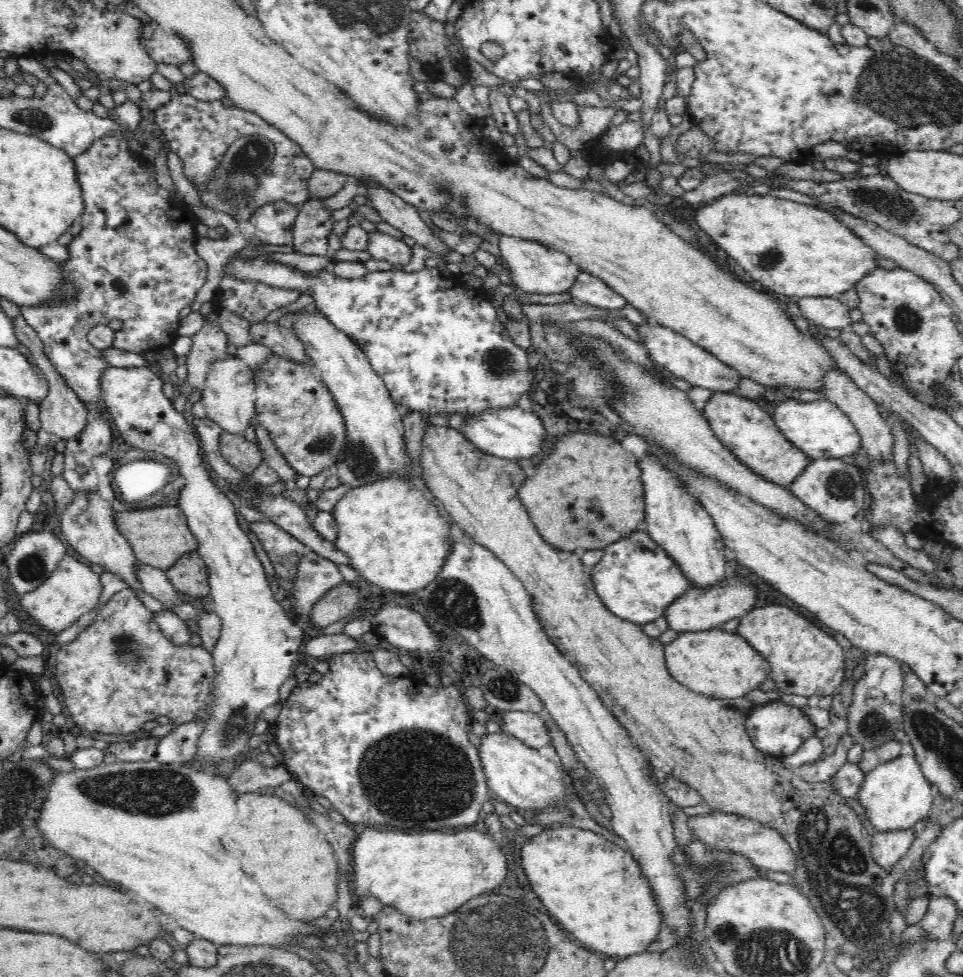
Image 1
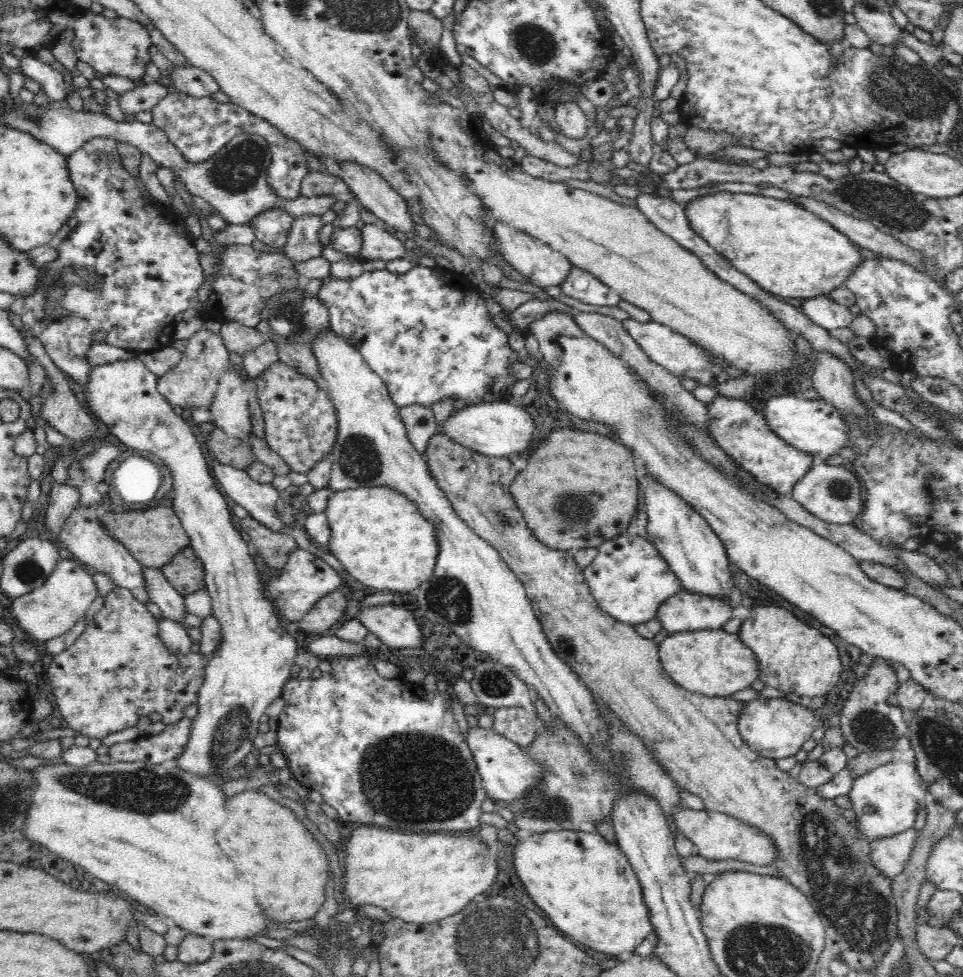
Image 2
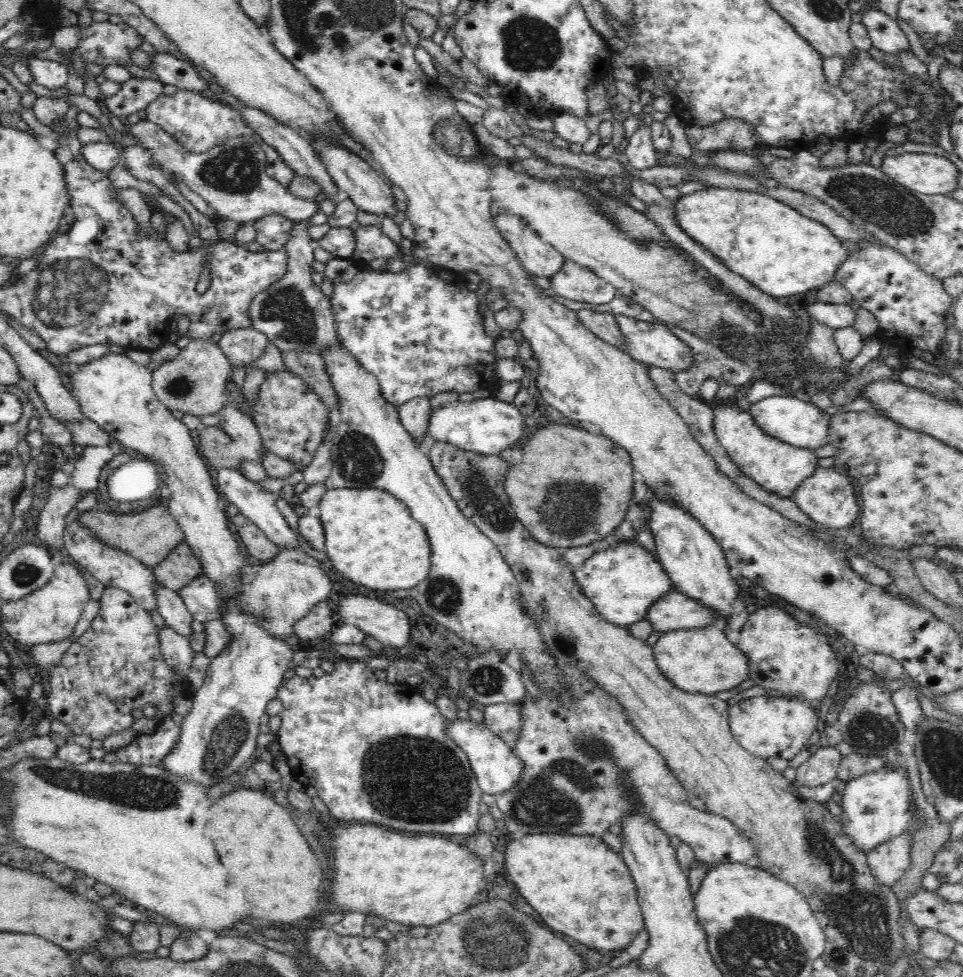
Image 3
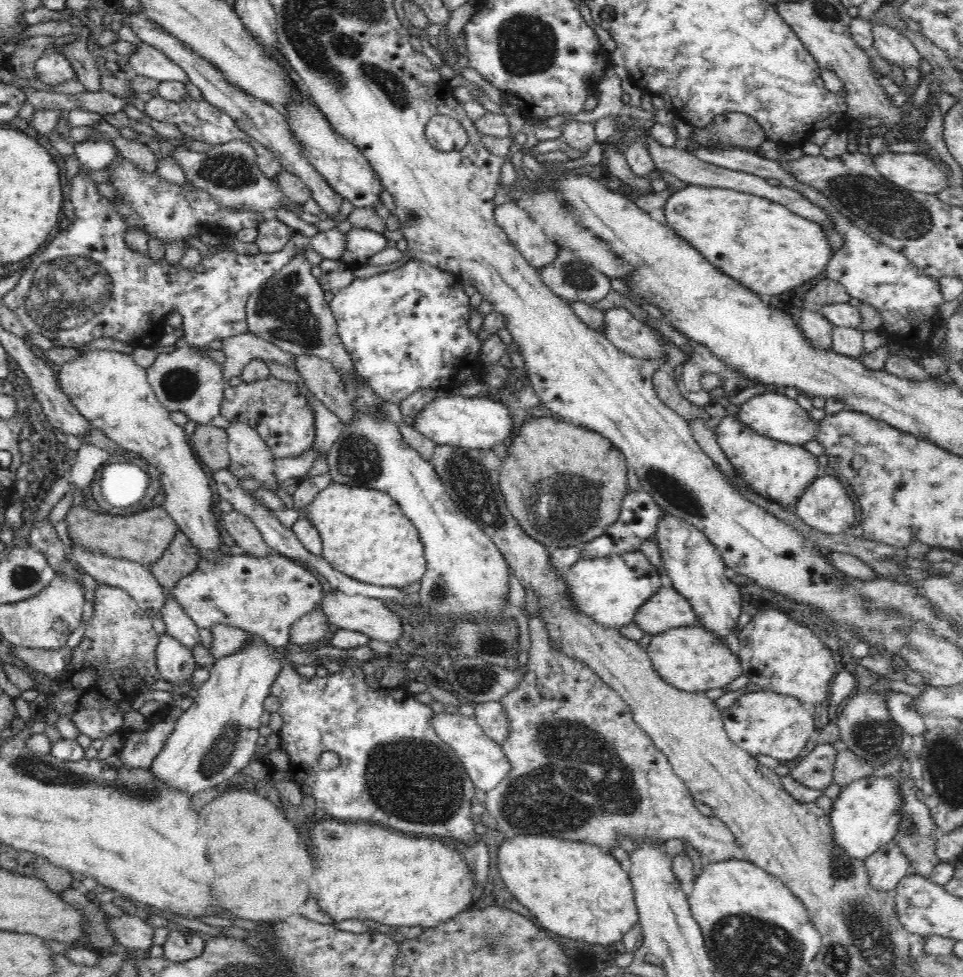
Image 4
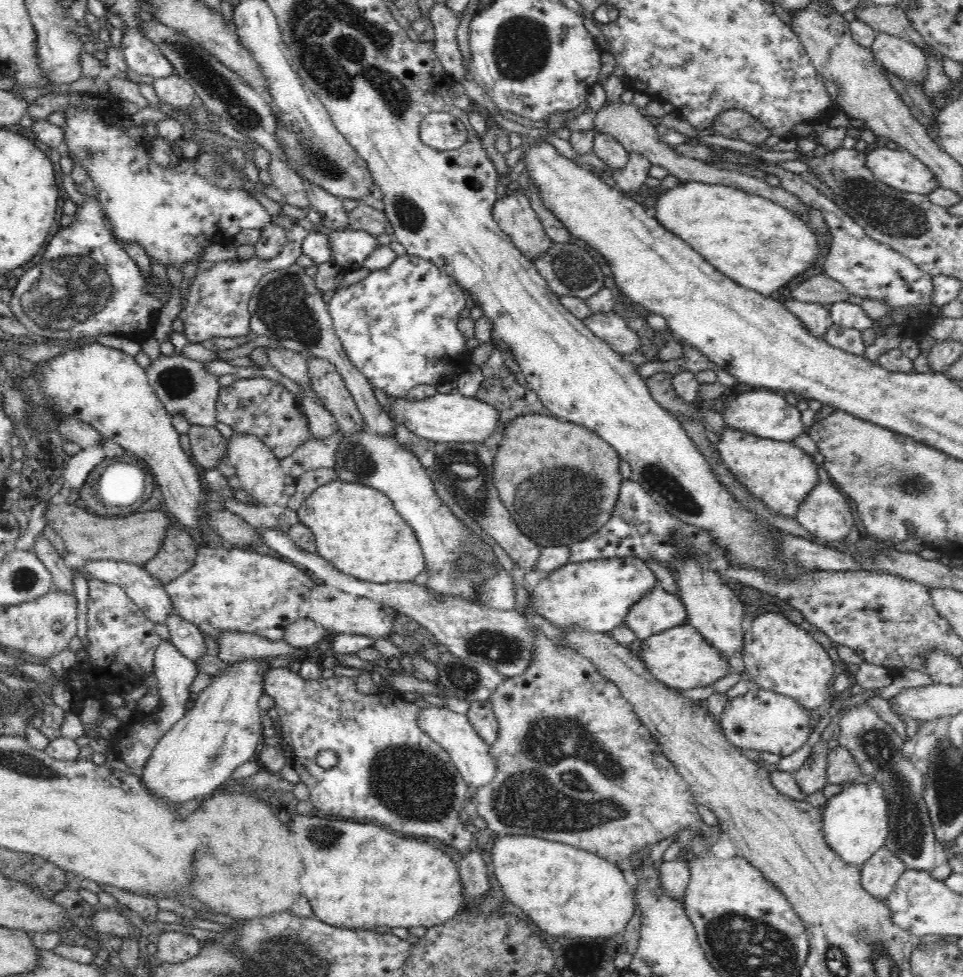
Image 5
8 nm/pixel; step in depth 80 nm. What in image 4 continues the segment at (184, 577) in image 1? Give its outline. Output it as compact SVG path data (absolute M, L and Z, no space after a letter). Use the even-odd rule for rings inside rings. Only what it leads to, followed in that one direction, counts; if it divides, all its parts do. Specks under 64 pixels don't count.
M178 529L162 556L148 567L163 587L172 588L197 567L199 558L194 543L182 529Z

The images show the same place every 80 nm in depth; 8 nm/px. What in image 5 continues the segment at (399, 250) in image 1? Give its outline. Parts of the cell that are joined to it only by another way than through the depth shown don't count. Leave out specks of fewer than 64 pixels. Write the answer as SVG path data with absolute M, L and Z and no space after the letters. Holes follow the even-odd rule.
M345 228L330 232L331 261L339 270L360 270L364 259L380 245L376 236L362 230Z

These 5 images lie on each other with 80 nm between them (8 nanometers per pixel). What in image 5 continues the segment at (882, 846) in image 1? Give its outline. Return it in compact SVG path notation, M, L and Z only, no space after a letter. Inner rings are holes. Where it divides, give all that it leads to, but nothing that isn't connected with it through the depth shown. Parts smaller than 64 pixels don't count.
M884 846L863 865L862 887L878 900L884 900L906 870L906 864Z

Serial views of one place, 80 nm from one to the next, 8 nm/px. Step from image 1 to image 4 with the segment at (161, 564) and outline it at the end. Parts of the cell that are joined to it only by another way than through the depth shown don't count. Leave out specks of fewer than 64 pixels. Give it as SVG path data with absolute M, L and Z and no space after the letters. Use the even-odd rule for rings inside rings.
M74 506L68 510L65 521L67 533L73 544L81 544L81 548L108 557L124 558L145 566L156 562L172 542L179 528L176 521L164 511L164 508L150 508L132 516L110 516L96 514L90 508Z

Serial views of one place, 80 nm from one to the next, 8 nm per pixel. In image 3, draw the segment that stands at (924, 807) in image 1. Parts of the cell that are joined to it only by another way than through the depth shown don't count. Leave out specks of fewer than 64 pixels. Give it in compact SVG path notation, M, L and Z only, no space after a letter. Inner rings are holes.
M896 761L896 765L895 771L884 771L882 768L847 781L841 793L839 805L843 811L837 819L852 843L866 851L866 854L880 844L902 835L916 811L908 777L900 763Z

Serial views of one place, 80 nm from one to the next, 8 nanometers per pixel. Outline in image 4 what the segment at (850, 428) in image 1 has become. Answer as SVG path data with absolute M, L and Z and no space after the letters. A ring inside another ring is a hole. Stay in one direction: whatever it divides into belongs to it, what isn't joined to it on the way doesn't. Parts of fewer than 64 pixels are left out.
M772 392L752 396L748 402L739 406L739 410L735 411L735 416L738 417L740 423L761 436L788 444L804 446L807 442L816 440L816 434L820 430L820 422L812 421L810 412L802 409L796 400L790 400L785 395Z

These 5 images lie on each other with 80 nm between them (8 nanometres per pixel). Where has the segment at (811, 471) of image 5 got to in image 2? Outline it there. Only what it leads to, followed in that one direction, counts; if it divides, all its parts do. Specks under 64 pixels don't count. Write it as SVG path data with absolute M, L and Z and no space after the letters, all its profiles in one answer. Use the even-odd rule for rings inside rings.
M719 395L708 404L709 432L717 445L739 466L746 470L759 484L778 495L790 496L798 480L814 464L812 455L798 450L780 439L768 427L761 411L756 411L746 400L724 398Z

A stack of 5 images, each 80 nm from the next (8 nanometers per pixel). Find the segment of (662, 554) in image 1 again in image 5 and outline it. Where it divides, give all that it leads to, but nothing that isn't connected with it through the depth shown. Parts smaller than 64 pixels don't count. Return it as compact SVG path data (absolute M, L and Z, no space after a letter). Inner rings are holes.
M635 556L568 563L533 583L525 616L540 614L563 632L570 632L576 624L588 632L614 630L623 624L632 604L658 584L646 561Z

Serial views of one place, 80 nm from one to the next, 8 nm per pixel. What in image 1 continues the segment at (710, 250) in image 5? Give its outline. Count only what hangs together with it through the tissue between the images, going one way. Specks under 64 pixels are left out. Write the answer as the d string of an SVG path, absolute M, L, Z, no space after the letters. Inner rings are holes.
M739 191L696 206L695 219L700 230L704 230L726 254L734 258L736 264L748 272L754 284L759 283L772 295L798 299L808 296L833 297L854 288L864 275L878 266L874 260L880 256L873 248L864 244L849 226L846 228L843 222L817 206Z

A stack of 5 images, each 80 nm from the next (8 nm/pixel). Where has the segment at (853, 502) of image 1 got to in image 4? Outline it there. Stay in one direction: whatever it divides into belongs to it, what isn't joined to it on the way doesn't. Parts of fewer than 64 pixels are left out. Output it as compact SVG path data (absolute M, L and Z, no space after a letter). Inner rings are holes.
M820 473L797 501L795 505L796 516L808 526L824 534L836 535L850 532L852 524L854 524L854 516L856 516L856 506L852 502L852 498L848 496L848 491L846 484L843 484L837 476Z

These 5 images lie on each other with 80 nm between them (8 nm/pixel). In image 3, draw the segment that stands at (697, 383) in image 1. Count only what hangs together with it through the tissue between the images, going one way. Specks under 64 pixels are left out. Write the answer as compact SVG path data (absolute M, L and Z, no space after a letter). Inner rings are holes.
M613 314L613 317L616 319L623 336L626 353L633 359L646 363L646 365L668 369L674 374L684 372L690 366L694 366L694 355L690 353L689 345L673 332L670 332L666 325L662 325L660 322L650 323L638 320L626 316L626 314Z

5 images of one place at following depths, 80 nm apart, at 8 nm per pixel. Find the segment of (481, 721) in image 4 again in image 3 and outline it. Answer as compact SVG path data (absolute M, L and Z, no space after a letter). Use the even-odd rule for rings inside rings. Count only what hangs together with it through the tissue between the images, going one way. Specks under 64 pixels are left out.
M502 703L483 705L483 707L483 723L486 728L489 728L504 742L514 745L520 734L520 727L523 725L523 718L517 705Z

